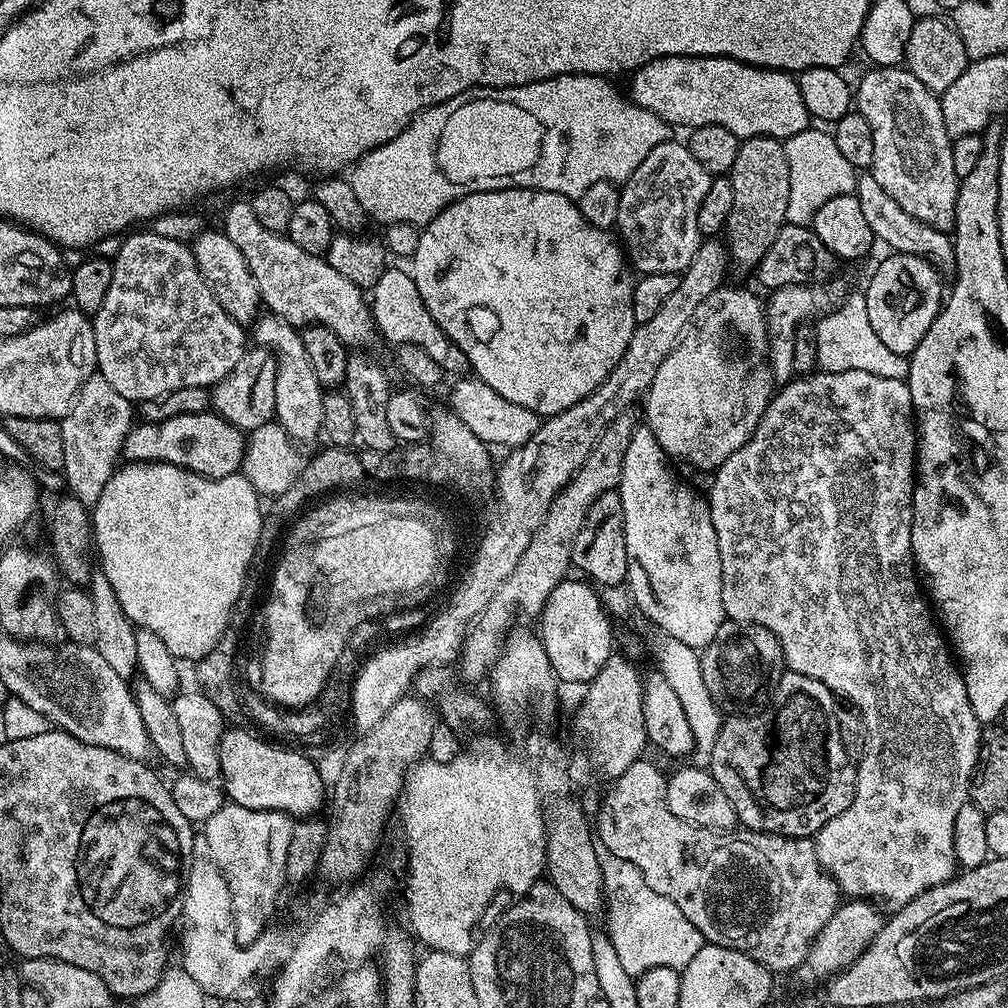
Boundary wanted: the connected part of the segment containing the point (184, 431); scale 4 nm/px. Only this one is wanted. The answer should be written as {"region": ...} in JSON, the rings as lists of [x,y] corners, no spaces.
{"region":[[[209,410],[198,414],[178,414],[178,418],[166,418],[157,424],[137,423],[126,434],[122,456],[128,462],[149,460],[150,462],[173,464],[199,476],[217,480],[218,478],[235,476],[241,471],[245,443],[245,433],[241,432],[239,428],[235,428],[230,422],[226,422],[226,418],[219,416],[215,410]]]}

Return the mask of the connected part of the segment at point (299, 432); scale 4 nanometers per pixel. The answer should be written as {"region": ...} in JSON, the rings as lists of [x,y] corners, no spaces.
{"region":[[[271,314],[265,315],[259,321],[259,328],[261,334],[264,335],[263,343],[276,357],[275,423],[282,425],[288,437],[295,440],[297,445],[312,444],[316,439],[321,439],[324,430],[322,426],[322,398],[325,389],[321,388],[317,376],[314,375],[314,369],[310,367],[310,357],[306,355],[306,350],[302,347],[299,331],[287,324],[285,320],[281,320],[279,316]]]}

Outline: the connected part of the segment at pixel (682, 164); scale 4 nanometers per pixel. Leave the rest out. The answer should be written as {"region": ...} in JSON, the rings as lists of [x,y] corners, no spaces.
{"region":[[[669,138],[665,144],[654,146],[646,158],[642,158],[642,166],[630,174],[630,178],[623,181],[620,188],[618,202],[618,218],[616,228],[620,232],[619,239],[626,253],[627,259],[637,268],[637,273],[666,274],[667,272],[681,273],[690,266],[694,254],[701,246],[702,237],[698,226],[698,206],[702,206],[702,198],[706,198],[706,190],[710,190],[713,173],[708,172],[690,154],[687,143]]]}

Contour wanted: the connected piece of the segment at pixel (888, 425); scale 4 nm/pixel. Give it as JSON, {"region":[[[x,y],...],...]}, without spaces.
{"region":[[[816,370],[787,381],[781,388],[784,389],[781,392],[779,389],[768,403],[768,409],[762,414],[760,424],[751,438],[715,469],[712,489],[706,492],[714,534],[718,534],[718,554],[722,554],[722,606],[727,619],[741,620],[743,624],[757,624],[770,630],[770,634],[774,634],[782,646],[787,671],[821,680],[837,697],[845,696],[848,699],[845,701],[863,714],[868,727],[868,748],[856,764],[854,798],[850,806],[842,810],[842,814],[830,818],[830,822],[826,822],[826,826],[822,826],[822,830],[816,833],[816,853],[818,862],[845,897],[875,902],[885,909],[888,907],[888,910],[904,908],[926,889],[945,884],[957,875],[954,818],[958,818],[958,810],[962,810],[962,806],[970,800],[982,727],[970,706],[961,669],[946,643],[941,625],[934,619],[929,601],[920,597],[920,588],[916,585],[918,572],[912,558],[912,489],[918,483],[918,432],[914,427],[910,390],[904,380],[882,378],[862,370]]]}

